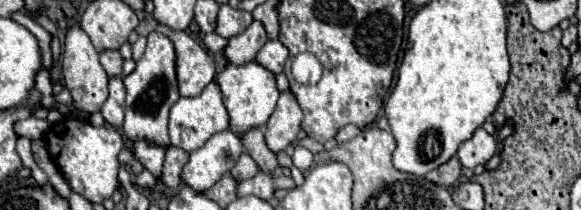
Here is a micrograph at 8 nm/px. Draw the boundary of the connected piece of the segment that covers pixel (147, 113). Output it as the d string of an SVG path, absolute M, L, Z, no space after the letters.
M150 32L148 46L144 56L136 62L136 68L130 76L124 76L126 86L126 120L124 120L124 134L130 140L150 140L168 146L168 112L172 104L180 98L176 86L176 52L174 44L168 36Z

